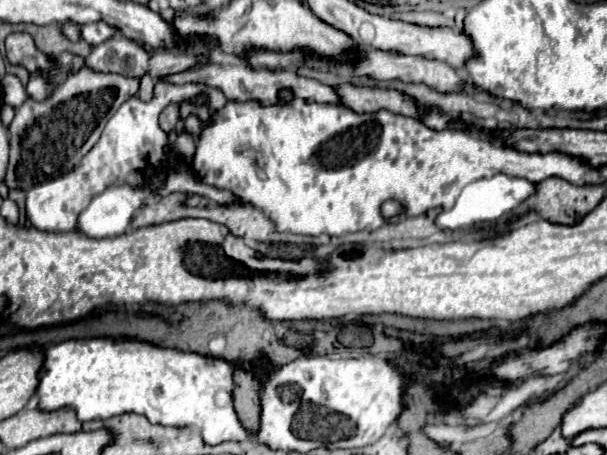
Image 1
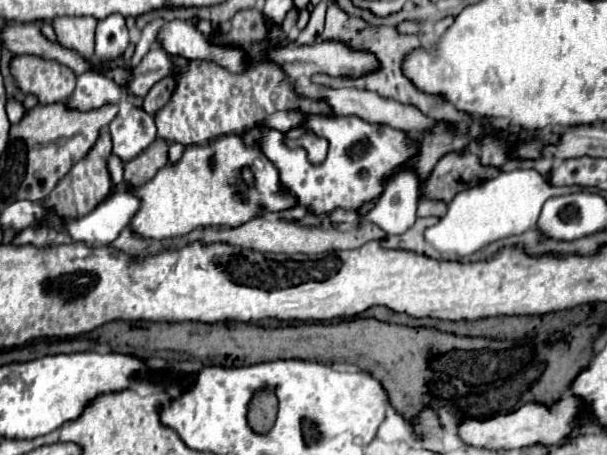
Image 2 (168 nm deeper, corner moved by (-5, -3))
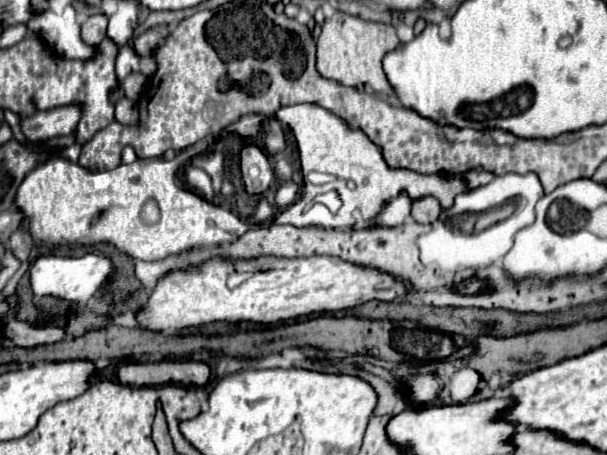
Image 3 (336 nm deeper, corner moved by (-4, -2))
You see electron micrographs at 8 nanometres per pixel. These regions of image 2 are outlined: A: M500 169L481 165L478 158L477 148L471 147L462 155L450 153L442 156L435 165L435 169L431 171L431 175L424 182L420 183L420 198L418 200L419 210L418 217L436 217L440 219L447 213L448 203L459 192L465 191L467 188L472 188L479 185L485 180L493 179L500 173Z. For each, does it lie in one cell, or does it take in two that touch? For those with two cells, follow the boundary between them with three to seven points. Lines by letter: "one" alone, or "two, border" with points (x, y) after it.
A: two, border (420, 195), (423, 194), (429, 198), (442, 199), (447, 203)

